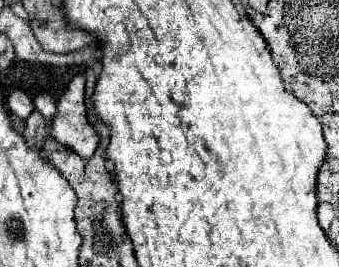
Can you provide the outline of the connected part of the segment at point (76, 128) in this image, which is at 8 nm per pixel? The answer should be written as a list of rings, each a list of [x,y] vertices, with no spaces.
[[[85,73],[75,75],[63,91],[51,121],[51,131],[61,145],[73,149],[81,157],[91,157],[97,149],[99,133],[87,121],[85,109]]]

